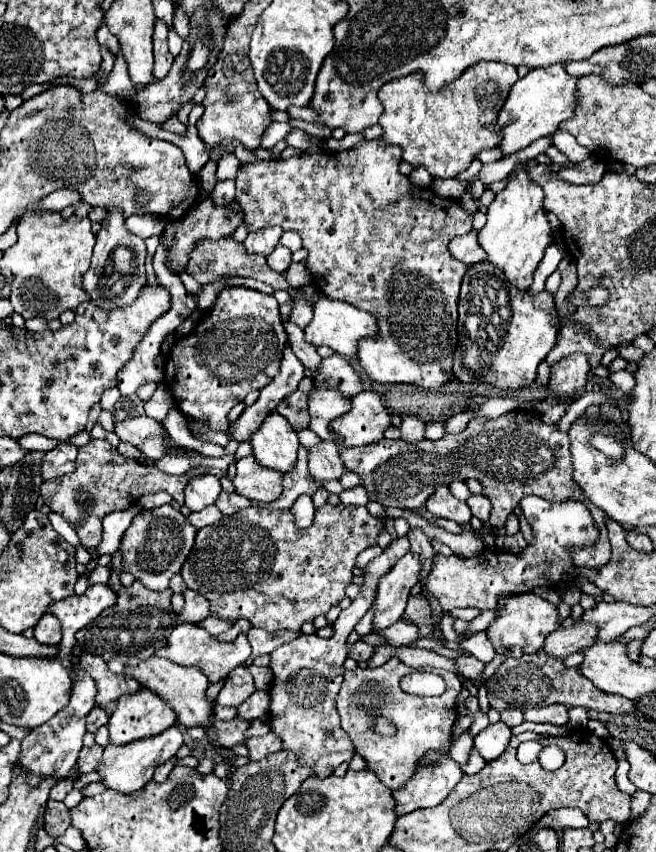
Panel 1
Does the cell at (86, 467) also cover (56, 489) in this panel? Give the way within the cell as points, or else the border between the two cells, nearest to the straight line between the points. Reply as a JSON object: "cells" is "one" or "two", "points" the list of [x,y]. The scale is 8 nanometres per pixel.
{"cells":"one","points":[[73,483]]}

